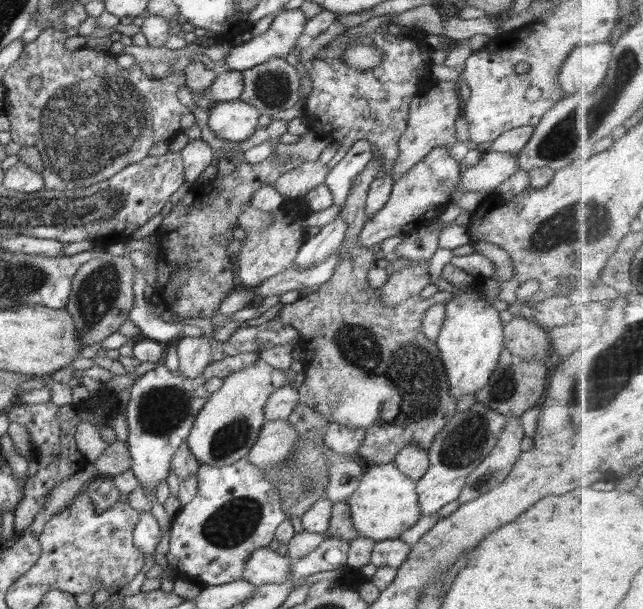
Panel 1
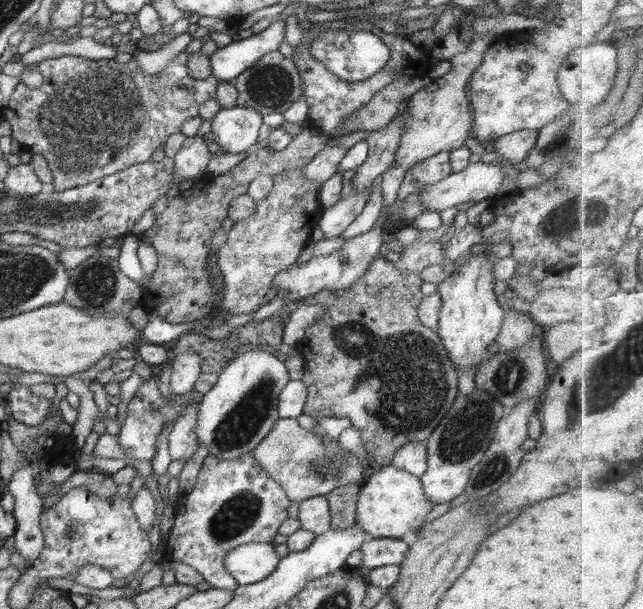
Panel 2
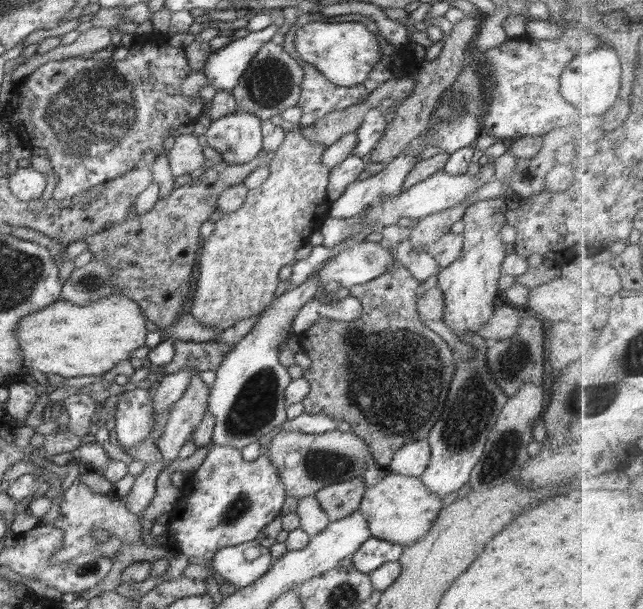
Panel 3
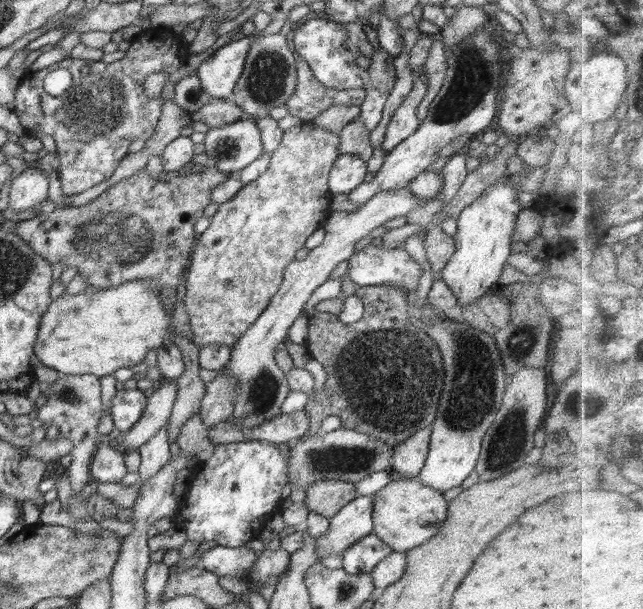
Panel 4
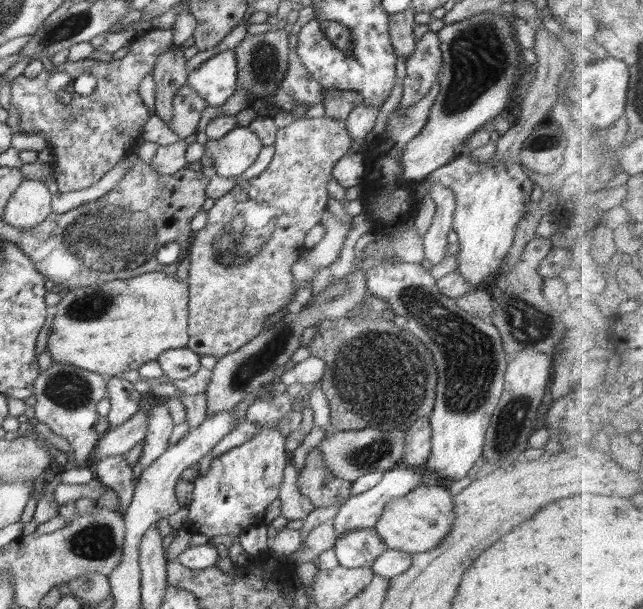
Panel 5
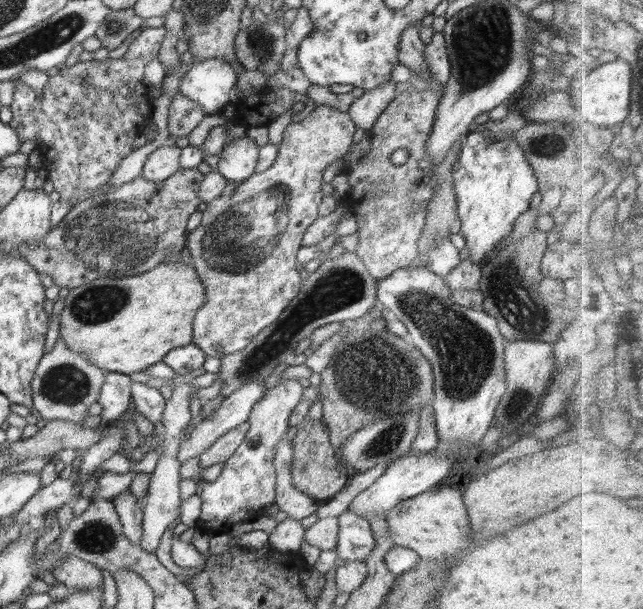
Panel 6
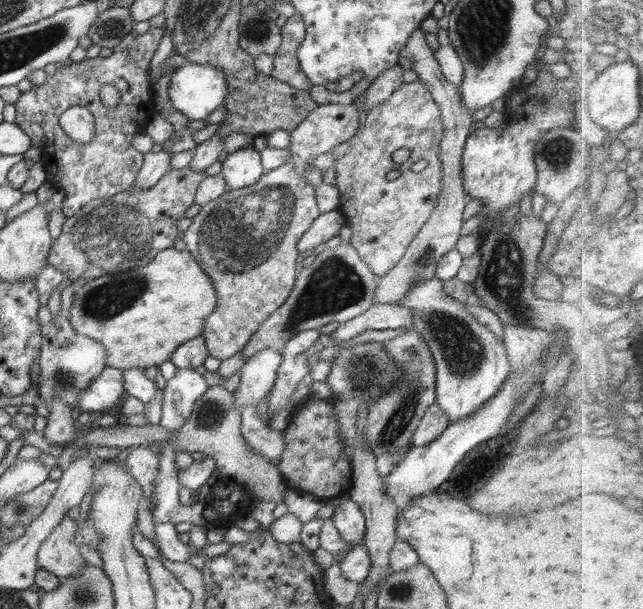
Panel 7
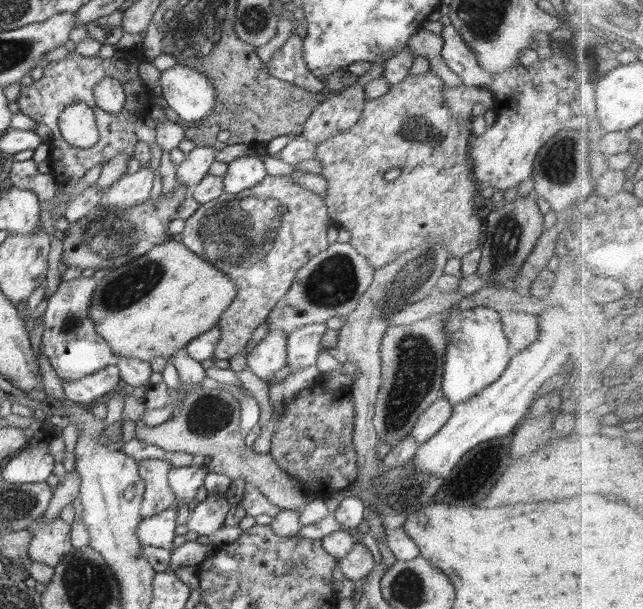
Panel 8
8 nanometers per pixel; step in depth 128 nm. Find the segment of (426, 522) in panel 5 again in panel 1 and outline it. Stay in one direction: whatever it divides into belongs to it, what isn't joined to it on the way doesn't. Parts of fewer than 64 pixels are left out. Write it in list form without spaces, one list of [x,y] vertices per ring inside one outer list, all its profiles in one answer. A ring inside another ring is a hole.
[[[396,464],[369,466],[356,490],[347,498],[351,521],[357,533],[375,541],[392,540],[420,520],[421,512],[415,494],[415,481],[402,475]]]

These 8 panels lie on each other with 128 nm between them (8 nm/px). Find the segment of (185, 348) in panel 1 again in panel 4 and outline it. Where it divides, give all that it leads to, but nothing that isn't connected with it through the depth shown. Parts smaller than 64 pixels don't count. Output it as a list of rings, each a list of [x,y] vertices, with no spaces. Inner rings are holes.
[[[161,382],[147,393],[147,406],[140,420],[128,431],[114,435],[122,440],[124,454],[136,450],[150,440],[167,422],[178,397],[177,384]]]

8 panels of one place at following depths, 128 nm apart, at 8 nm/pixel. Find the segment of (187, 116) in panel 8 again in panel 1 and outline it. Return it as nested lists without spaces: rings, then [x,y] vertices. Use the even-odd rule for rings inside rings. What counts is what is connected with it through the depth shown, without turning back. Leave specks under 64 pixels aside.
[[[283,9],[266,32],[252,37],[250,41],[233,41],[232,49],[226,56],[227,65],[218,70],[242,72],[274,57],[285,58],[298,44],[307,20],[300,9]]]

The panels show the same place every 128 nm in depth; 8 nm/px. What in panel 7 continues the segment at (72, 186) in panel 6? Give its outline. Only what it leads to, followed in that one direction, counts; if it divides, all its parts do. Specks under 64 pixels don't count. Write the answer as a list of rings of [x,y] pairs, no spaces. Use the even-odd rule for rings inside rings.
[[[150,27],[144,34],[136,32],[127,34],[113,48],[110,56],[87,58],[84,61],[71,62],[66,66],[58,65],[56,73],[47,75],[47,81],[43,85],[34,86],[33,89],[23,92],[15,102],[15,124],[18,127],[24,122],[34,122],[44,129],[46,140],[42,145],[41,161],[48,175],[48,181],[54,189],[65,192],[62,209],[67,218],[91,200],[107,199],[116,193],[132,188],[143,163],[143,154],[132,146],[132,140],[134,140],[134,135],[145,129],[158,112],[155,108],[152,84],[148,80],[147,71],[162,36],[164,36],[163,27]],[[105,84],[113,84],[118,89],[120,100],[116,106],[109,107],[102,102],[100,89]],[[72,106],[85,106],[94,115],[96,134],[90,142],[75,143],[59,126],[59,116]]]

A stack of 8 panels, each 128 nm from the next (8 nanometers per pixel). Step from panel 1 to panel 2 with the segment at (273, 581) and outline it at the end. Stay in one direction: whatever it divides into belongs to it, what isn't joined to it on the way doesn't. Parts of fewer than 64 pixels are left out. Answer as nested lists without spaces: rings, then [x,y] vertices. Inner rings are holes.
[[[248,543],[233,548],[225,556],[225,567],[237,584],[244,586],[268,578],[280,559],[274,543]]]

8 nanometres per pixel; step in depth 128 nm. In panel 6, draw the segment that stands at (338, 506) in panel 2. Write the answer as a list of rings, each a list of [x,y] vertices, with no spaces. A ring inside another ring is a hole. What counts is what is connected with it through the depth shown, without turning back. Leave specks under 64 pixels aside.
[[[307,418],[301,430],[298,430],[291,440],[291,444],[293,454],[290,474],[293,485],[298,490],[321,502],[322,500],[330,500],[346,486],[350,478],[349,471],[335,457],[336,448],[330,442],[329,432],[321,420],[318,423],[314,423],[312,419]]]

